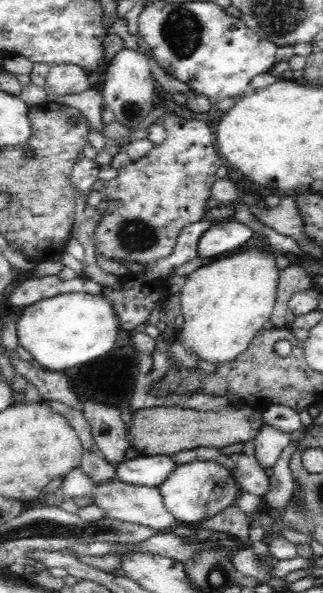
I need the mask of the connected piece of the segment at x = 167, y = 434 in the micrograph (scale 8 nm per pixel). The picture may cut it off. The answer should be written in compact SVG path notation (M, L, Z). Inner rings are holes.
M246 405L242 409L226 408L218 411L196 411L175 407L139 409L127 418L130 447L141 455L172 455L177 451L197 447L223 448L245 443L257 437L264 421L262 412Z

